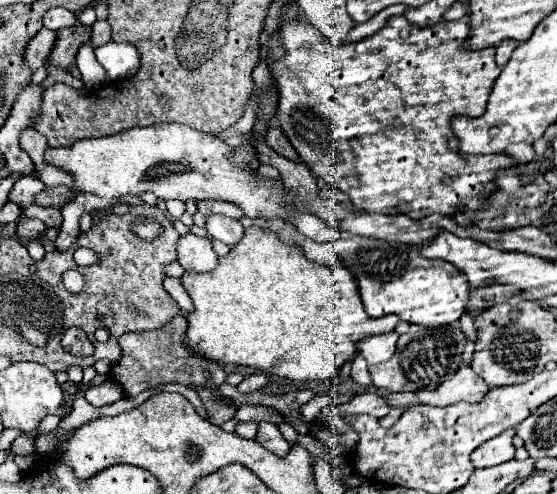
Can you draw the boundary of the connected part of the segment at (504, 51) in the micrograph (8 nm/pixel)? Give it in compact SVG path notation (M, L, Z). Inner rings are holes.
M505 39L505 41L497 47L495 59L497 59L497 65L499 65L499 67L505 67L505 63L511 59L511 53L515 51L515 47L517 47L517 43L515 43L513 39Z

